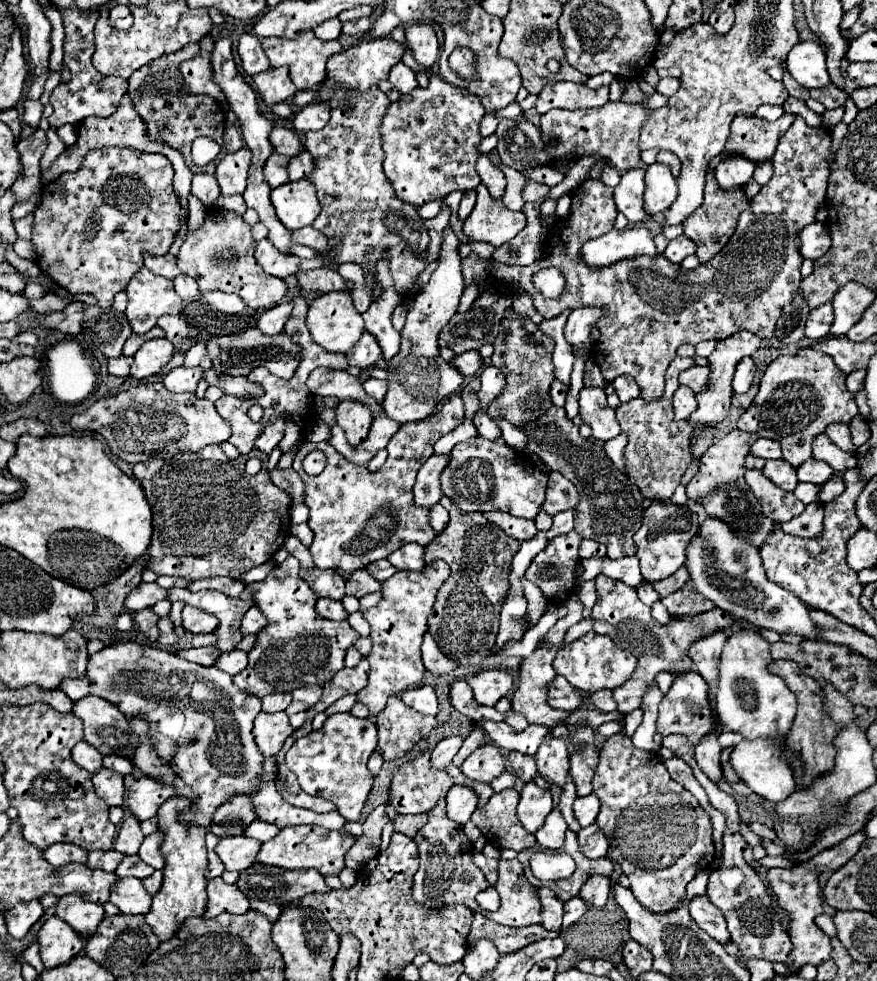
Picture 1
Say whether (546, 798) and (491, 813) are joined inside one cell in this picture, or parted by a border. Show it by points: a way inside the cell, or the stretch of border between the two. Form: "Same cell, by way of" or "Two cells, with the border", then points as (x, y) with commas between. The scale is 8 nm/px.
Two cells, with the border (520, 789), (521, 798), (517, 807), (517, 815), (519, 816), (519, 819), (521, 820), (523, 827), (527, 831), (529, 831), (529, 833), (534, 833)

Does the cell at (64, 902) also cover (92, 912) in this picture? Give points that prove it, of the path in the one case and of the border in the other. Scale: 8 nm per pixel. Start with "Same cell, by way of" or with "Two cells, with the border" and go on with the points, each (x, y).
Same cell, by way of (78, 904)

